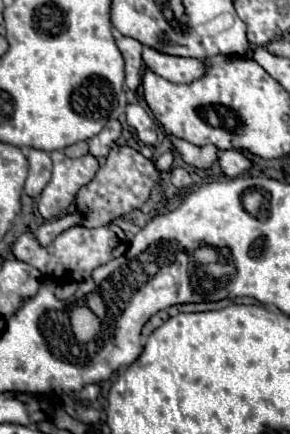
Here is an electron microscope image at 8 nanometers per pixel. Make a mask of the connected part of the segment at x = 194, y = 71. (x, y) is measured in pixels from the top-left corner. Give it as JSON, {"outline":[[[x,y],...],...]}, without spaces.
{"outline":[[[144,47],[142,59],[150,71],[156,75],[172,81],[172,83],[190,83],[202,77],[206,71],[206,63],[202,59],[184,59],[184,57],[172,57],[158,53],[150,47]]]}

